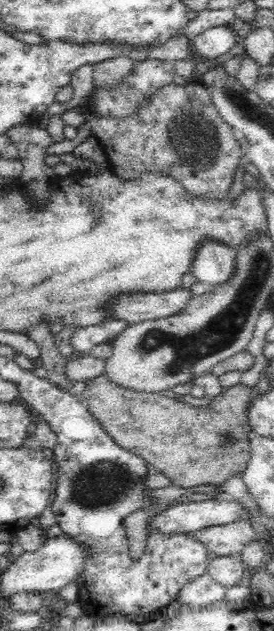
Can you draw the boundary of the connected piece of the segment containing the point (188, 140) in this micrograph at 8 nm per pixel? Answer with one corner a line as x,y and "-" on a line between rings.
199,82
167,84
129,118
84,114
92,136
101,144
109,171
119,179
137,180
145,172
173,177
189,196
228,198
235,171
244,162
239,134
221,117
209,89

